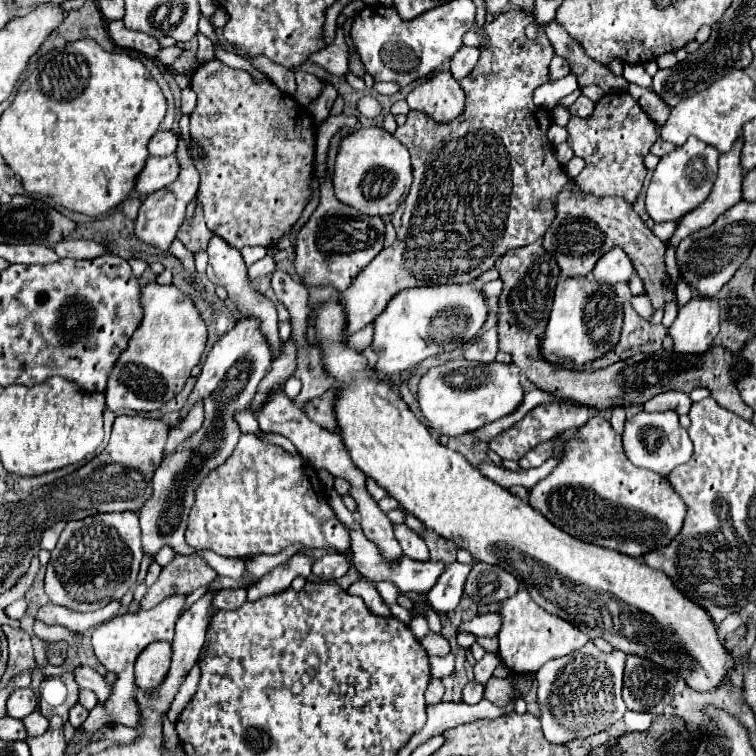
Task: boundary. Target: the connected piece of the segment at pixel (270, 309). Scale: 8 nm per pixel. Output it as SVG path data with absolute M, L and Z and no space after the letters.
M212 236L206 248L210 262L208 262L208 278L212 284L216 286L224 286L228 290L228 298L236 304L240 316L256 316L256 320L260 320L260 332L264 332L264 336L268 336L268 344L272 344L272 354L276 354L280 350L280 344L284 344L278 336L278 318L276 318L276 306L272 300L268 300L264 294L260 294L252 280L248 278L248 268L244 264L244 258L240 254L240 250L232 248L230 244L224 244L224 240L220 240L220 236Z

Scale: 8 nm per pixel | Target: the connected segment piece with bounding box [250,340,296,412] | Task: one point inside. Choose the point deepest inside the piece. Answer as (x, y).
(283, 366)

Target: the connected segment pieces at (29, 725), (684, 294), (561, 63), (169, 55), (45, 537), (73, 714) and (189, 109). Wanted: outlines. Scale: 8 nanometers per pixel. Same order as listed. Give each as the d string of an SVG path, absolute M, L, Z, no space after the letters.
M32 712L30 716L26 716L24 720L24 726L26 726L26 732L28 732L28 736L32 738L32 736L42 736L46 730L48 730L48 720L42 716L42 712Z
M678 276L678 306L688 304L690 298L692 298L692 290L690 290L688 282L682 276Z
M554 56L552 64L550 64L550 80L558 80L562 76L566 76L570 72L568 62L562 56Z
M170 46L170 48L158 50L156 60L158 60L162 66L168 66L168 64L172 64L180 54L182 54L182 48L180 48L180 46Z
M64 522L62 524L54 524L52 528L48 528L48 530L44 530L44 534L42 534L42 538L40 538L40 548L42 550L52 550L54 546L56 546L56 542L58 542L58 536L60 536L60 532L64 530Z
M76 704L76 706L70 710L70 724L72 724L74 728L78 728L78 726L84 722L86 716L88 716L88 710L86 710L84 706Z
M184 88L182 90L182 100L180 100L180 106L182 106L182 114L184 116L190 116L196 108L196 94L190 90L190 88Z

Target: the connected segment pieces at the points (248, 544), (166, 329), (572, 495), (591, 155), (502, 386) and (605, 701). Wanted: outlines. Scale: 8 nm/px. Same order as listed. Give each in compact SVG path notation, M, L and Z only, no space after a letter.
M242 434L234 454L196 488L186 542L194 550L214 550L226 558L278 554L294 542L306 548L350 552L348 530L328 506L316 470L300 456L292 456L256 434Z
M154 282L142 288L140 300L144 318L108 378L108 410L160 410L184 388L192 368L198 366L206 348L206 326L190 296L182 294L176 286L160 286Z
M590 418L588 424L578 430L578 434L566 444L562 462L556 466L556 470L530 490L530 504L554 526L572 534L574 538L618 550L632 558L642 558L644 552L664 548L674 536L680 534L688 512L688 506L684 500L680 500L680 496L676 496L676 490L672 484L668 484L668 478L652 470L638 468L624 456L622 436L616 434L612 424L604 418Z
M610 92L596 102L594 114L590 118L580 120L572 116L566 124L566 130L570 134L570 148L586 162L584 170L574 178L578 188L584 194L598 198L614 196L624 198L628 204L634 204L646 178L644 156L650 152L660 132L656 124L648 120L648 114L640 110L640 104L628 96L628 92Z
M452 360L438 366L432 366L422 374L416 400L426 420L428 428L434 434L442 436L462 436L482 428L488 422L494 422L508 412L512 412L524 398L524 388L520 386L518 374L510 370L506 364L490 362L468 362L468 360Z
M586 642L576 652L546 662L536 672L540 722L546 740L552 744L568 744L578 738L598 734L618 720L626 712L622 700L622 674L626 654L614 650L612 654L600 652L594 642Z

